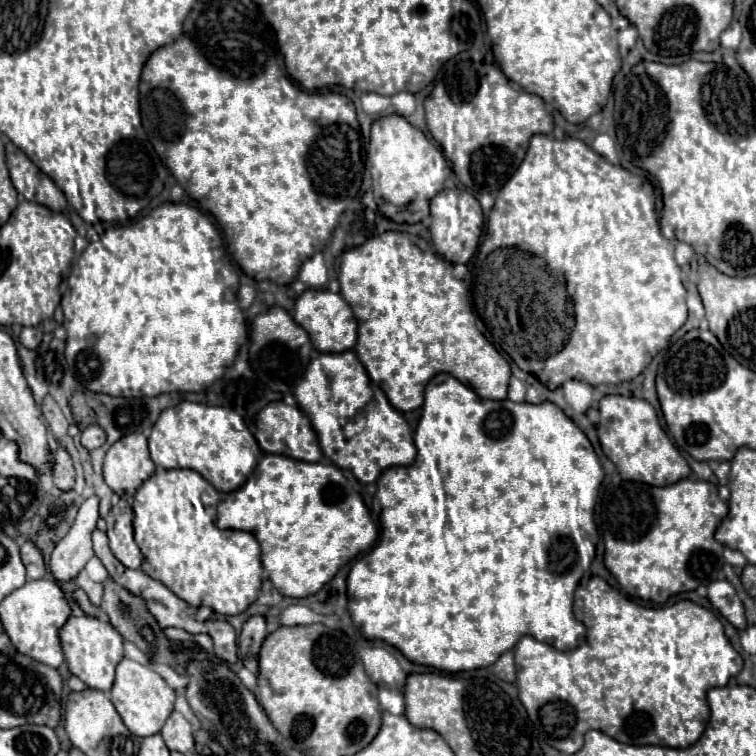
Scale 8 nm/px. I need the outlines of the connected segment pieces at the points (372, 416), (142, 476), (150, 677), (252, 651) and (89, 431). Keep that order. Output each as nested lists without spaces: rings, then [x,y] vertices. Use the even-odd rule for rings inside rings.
[[[352,350],[318,354],[296,386],[294,398],[310,418],[324,456],[338,468],[350,470],[364,484],[374,482],[390,466],[408,466],[416,456],[408,422],[366,376],[362,362]]]
[[[138,432],[114,442],[104,458],[104,480],[124,500],[130,500],[152,472],[154,462],[150,460],[148,442]]]
[[[124,658],[116,668],[116,680],[112,686],[112,698],[110,700],[116,706],[118,714],[122,716],[126,728],[134,736],[146,738],[146,736],[158,734],[162,730],[162,724],[166,724],[170,712],[174,710],[176,692],[148,666]]]
[[[252,616],[244,624],[242,634],[238,638],[240,652],[242,652],[242,662],[252,674],[258,674],[258,652],[260,652],[260,646],[262,646],[266,636],[268,636],[266,618],[264,616]]]
[[[94,424],[94,426],[88,426],[88,428],[82,432],[82,446],[84,446],[86,450],[96,450],[96,448],[100,448],[104,442],[106,442],[106,432],[102,432],[102,428],[98,428],[96,424]]]

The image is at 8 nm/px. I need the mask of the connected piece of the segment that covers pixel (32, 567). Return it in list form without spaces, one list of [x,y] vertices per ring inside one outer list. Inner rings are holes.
[[[22,542],[20,544],[20,550],[22,550],[22,560],[26,564],[26,570],[28,570],[28,576],[30,578],[44,578],[46,576],[46,562],[44,562],[44,554],[42,550],[34,544],[34,542]]]

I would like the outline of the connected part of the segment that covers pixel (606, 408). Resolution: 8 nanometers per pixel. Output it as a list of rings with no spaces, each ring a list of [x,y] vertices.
[[[604,396],[600,400],[600,420],[598,420],[598,440],[604,454],[616,464],[622,480],[644,482],[650,486],[674,484],[690,476],[690,466],[682,458],[666,432],[662,430],[656,410],[650,402],[626,396]]]

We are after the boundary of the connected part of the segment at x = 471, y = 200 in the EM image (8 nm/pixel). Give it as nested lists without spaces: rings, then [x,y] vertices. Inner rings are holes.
[[[442,190],[430,202],[430,236],[434,250],[452,264],[466,264],[478,250],[484,228],[484,214],[480,202],[464,190]]]

